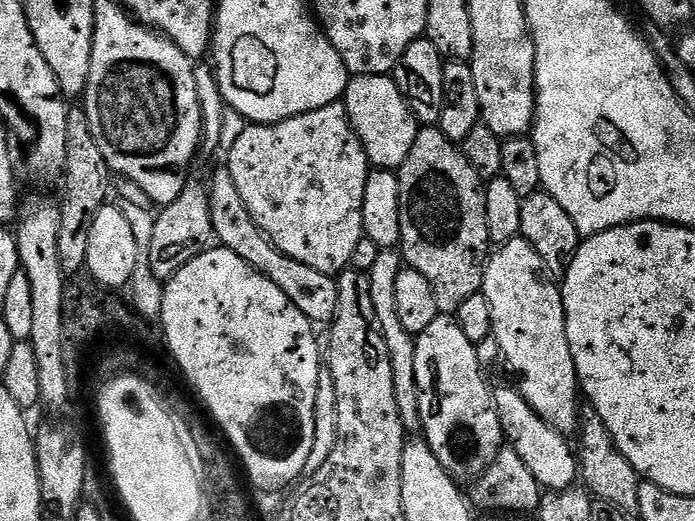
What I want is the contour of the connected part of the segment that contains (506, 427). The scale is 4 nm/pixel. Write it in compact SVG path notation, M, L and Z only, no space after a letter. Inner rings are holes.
M495 385L492 388L492 401L498 410L498 422L502 422L507 447L513 448L518 458L526 462L526 467L529 468L530 474L534 474L541 489L560 492L564 488L573 487L578 480L578 456L573 445L572 448L568 445L569 437L536 414L530 402L522 398L519 387Z

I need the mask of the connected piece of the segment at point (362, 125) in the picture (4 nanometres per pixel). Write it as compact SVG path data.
M391 75L352 76L342 102L348 111L352 128L366 150L369 165L373 169L399 170L410 150L414 150L414 138L418 138L421 125L398 90L395 79Z

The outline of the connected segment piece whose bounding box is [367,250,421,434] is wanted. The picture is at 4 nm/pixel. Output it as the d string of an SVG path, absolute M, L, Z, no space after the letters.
M382 250L374 262L372 269L367 272L370 278L370 298L374 301L374 314L378 314L378 322L382 334L386 338L386 350L390 350L390 366L394 370L394 398L398 398L398 414L402 418L405 429L409 433L416 434L421 431L420 403L418 402L418 382L414 374L414 354L416 353L416 341L406 329L402 327L402 321L398 319L398 306L394 295L394 285L398 283L398 274L402 267L402 256L396 250Z

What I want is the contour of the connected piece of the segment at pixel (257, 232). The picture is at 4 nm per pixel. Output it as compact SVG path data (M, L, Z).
M220 166L213 174L208 197L212 215L212 235L218 241L219 247L230 249L234 254L238 254L238 258L242 258L242 262L254 266L254 270L270 278L270 282L274 282L274 286L278 286L278 290L282 290L282 294L286 294L286 298L290 298L290 302L294 302L294 306L298 306L298 310L302 310L302 314L306 314L306 318L312 321L313 325L331 325L338 310L336 280L282 254L269 242L264 231L254 222L254 218L250 218L250 210L246 210L242 194L238 194L238 186L234 186L234 178L230 178L227 166Z

